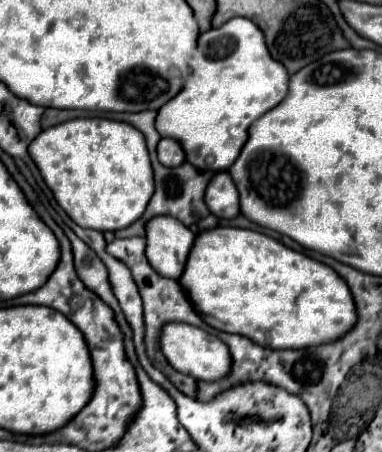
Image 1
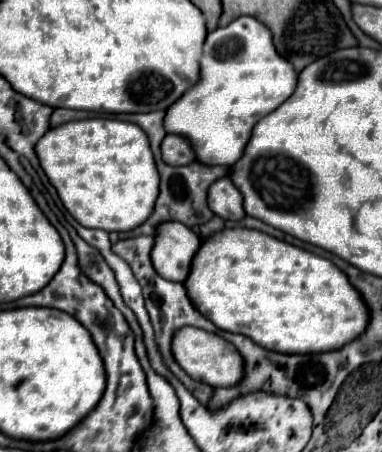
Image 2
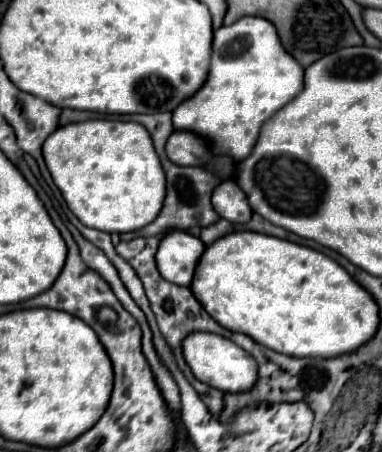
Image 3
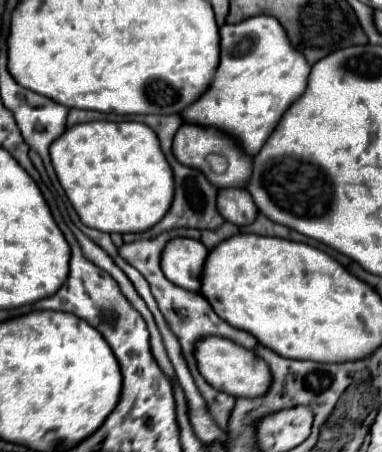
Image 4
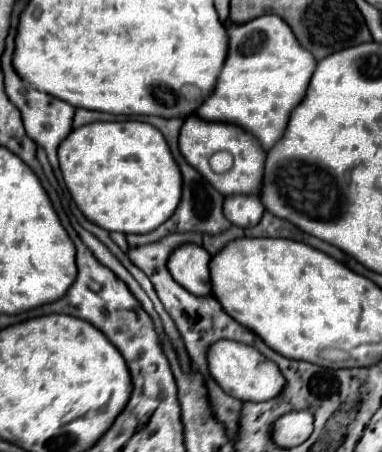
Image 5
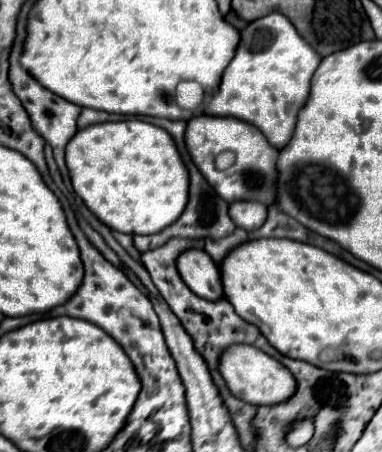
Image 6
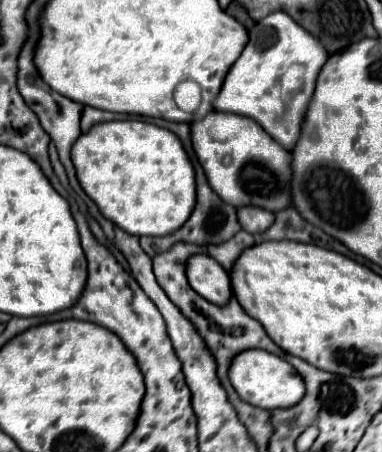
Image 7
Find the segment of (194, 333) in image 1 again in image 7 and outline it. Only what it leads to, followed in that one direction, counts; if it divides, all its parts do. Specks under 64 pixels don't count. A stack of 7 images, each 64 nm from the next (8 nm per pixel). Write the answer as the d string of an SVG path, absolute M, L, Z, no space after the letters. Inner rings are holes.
M248 350L248 352L242 352L240 356L236 356L236 360L232 360L232 368L230 368L230 382L244 402L258 406L262 410L292 408L306 394L302 376L290 364L286 364L286 360L282 360L276 354L264 352L264 350Z

